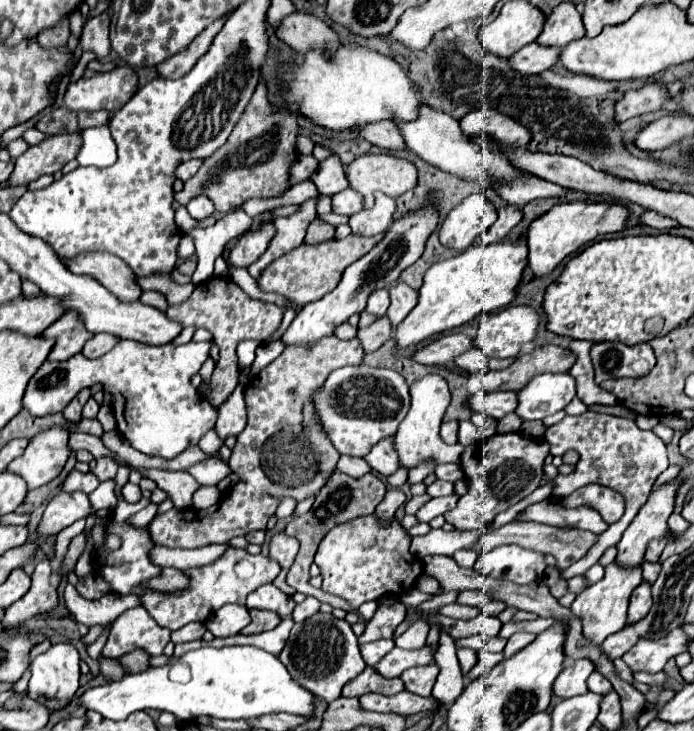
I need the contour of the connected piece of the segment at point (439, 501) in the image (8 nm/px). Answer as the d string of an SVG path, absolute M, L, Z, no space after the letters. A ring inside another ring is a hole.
M451 494L451 496L441 496L441 498L431 498L415 516L419 522L431 522L435 516L445 514L447 510L451 510L457 504L459 496Z

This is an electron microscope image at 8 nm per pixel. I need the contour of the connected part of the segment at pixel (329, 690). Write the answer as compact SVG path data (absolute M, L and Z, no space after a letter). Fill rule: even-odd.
M317 612L305 622L293 626L291 636L279 654L279 660L285 664L289 674L305 686L315 696L325 702L333 702L341 696L341 690L367 666L359 654L357 636L345 620L337 620L333 614Z

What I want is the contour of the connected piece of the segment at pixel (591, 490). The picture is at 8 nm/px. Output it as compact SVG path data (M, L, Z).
M589 484L585 488L579 488L571 496L565 496L563 506L565 508L589 506L589 508L597 510L607 520L607 524L613 524L623 516L625 500L619 492L613 492L611 488L605 488L599 484Z

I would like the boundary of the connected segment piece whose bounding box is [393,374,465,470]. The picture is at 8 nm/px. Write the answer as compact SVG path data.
M429 374L423 380L417 380L415 384L411 384L411 408L393 438L397 456L399 456L399 468L411 470L423 462L459 464L459 456L465 450L465 446L447 446L439 436L441 418L449 406L449 400L451 400L451 394L449 394L447 382L437 374Z

